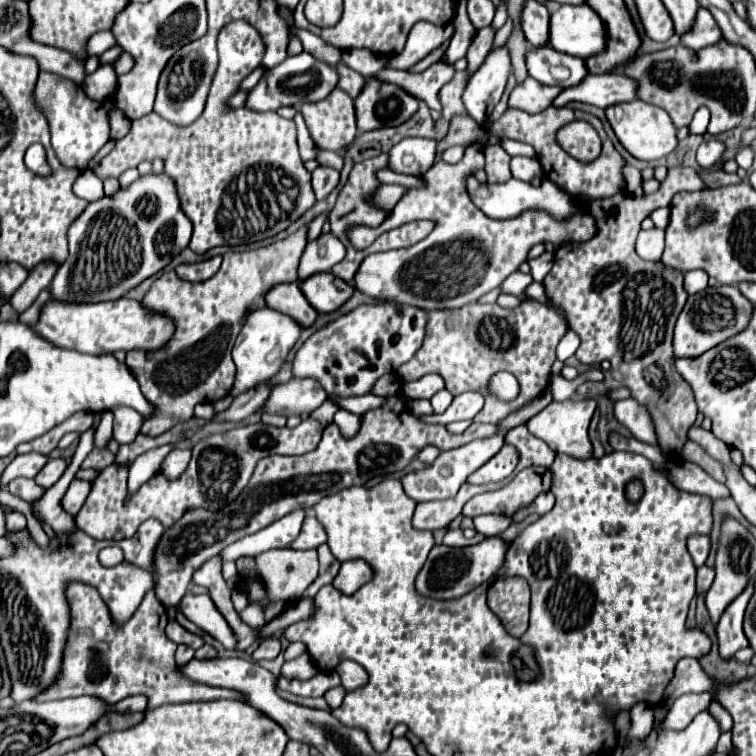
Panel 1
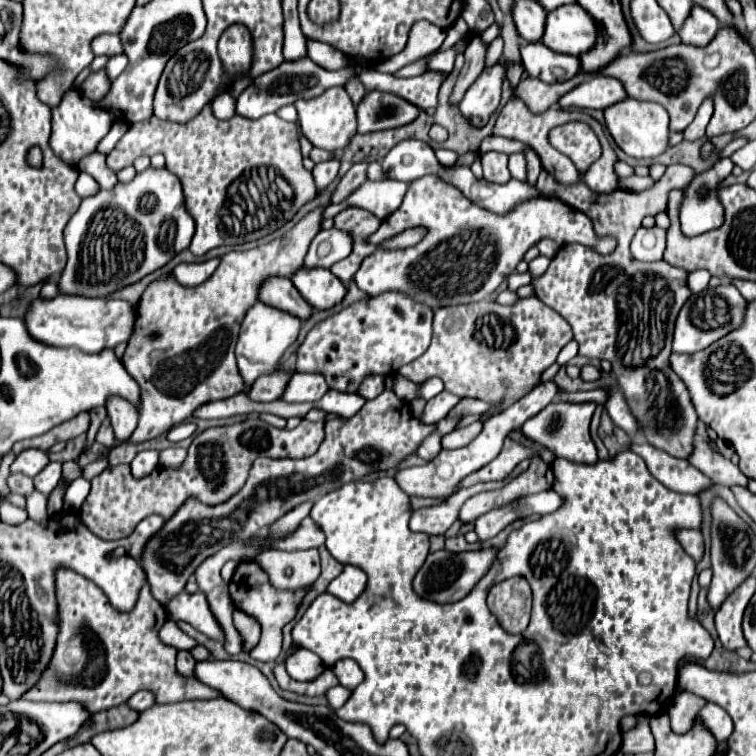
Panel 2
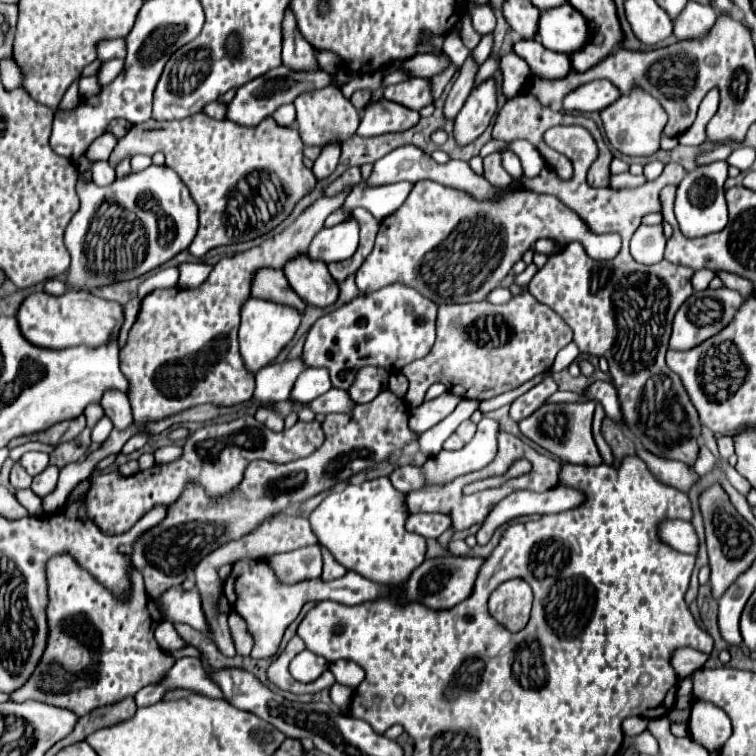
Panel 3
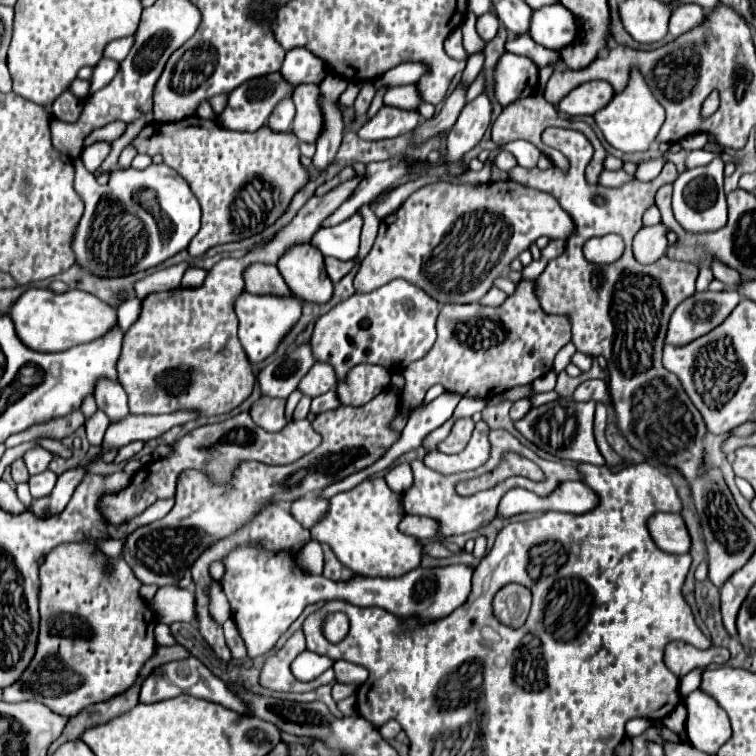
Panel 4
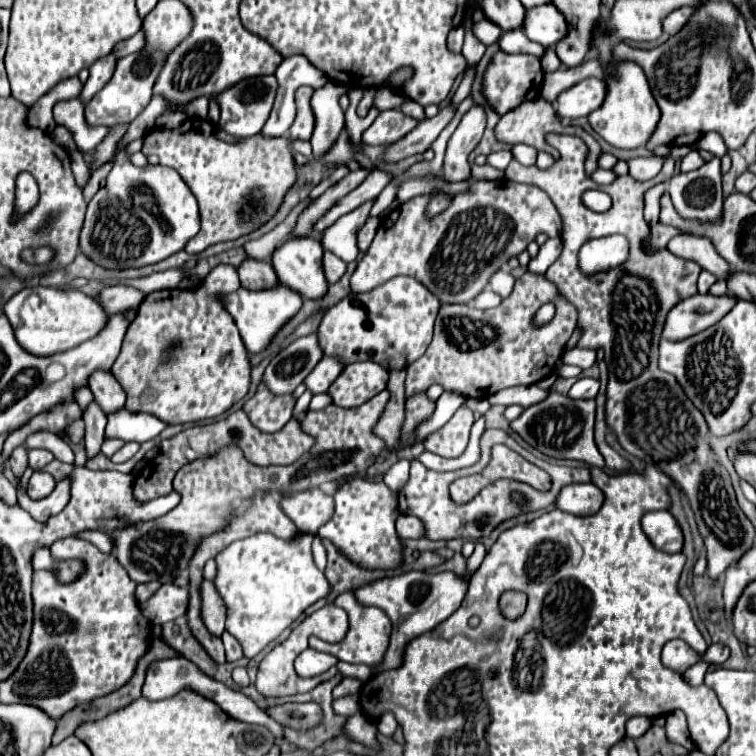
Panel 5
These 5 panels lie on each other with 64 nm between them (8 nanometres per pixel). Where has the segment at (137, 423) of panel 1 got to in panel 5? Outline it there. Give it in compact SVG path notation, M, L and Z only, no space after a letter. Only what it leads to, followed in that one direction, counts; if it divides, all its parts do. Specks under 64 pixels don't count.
M92 372L92 378L88 378L88 388L106 414L124 408L126 394L110 372Z

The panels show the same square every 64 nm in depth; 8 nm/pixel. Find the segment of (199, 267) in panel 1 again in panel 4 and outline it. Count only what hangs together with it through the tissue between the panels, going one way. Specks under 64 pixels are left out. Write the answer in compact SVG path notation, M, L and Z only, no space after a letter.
M192 266L186 270L186 274L182 278L182 286L184 288L198 288L204 282L204 278L206 278L206 270Z

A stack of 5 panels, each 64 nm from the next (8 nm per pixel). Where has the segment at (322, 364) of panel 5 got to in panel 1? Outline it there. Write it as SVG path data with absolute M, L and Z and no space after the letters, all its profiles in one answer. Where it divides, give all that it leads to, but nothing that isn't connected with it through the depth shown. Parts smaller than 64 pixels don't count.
M290 378L286 384L278 384L270 398L264 402L260 412L270 414L282 414L282 416L300 416L310 414L314 408L318 408L328 394L316 380L294 380Z

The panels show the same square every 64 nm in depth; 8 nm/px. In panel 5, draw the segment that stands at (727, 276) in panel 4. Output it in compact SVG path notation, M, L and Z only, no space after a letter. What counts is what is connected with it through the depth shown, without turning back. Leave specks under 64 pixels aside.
M688 234L674 236L668 242L668 250L682 260L696 262L700 268L712 272L714 276L718 276L722 280L726 280L726 276L730 274L730 266L716 252L712 242L704 236L688 236Z

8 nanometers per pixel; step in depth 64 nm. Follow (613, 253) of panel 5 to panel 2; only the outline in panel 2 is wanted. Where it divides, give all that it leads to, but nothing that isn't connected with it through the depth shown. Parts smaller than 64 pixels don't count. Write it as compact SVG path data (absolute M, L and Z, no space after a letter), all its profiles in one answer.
M424 176L410 182L400 208L384 219L375 233L388 233L384 240L390 240L414 226L428 228L426 236L416 246L384 250L378 244L378 250L364 258L354 276L362 292L378 296L386 290L398 290L436 310L442 306L470 304L488 298L516 270L516 264L522 260L526 250L542 238L552 238L560 246L580 242L602 256L612 254L616 248L616 238L598 238L586 214L556 198L532 198L500 216L472 204L458 188L442 182L438 176Z

